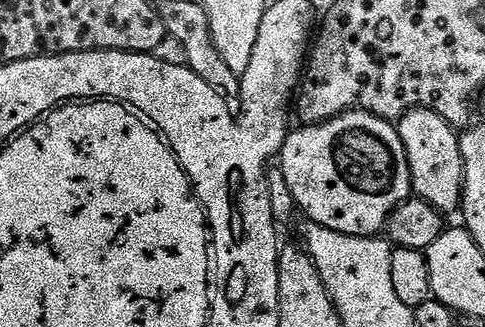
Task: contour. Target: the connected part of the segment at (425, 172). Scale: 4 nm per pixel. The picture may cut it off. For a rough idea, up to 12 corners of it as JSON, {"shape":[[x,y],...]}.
{"shape":[[429,109],[398,122],[412,191],[442,215],[461,208],[457,130]]}

